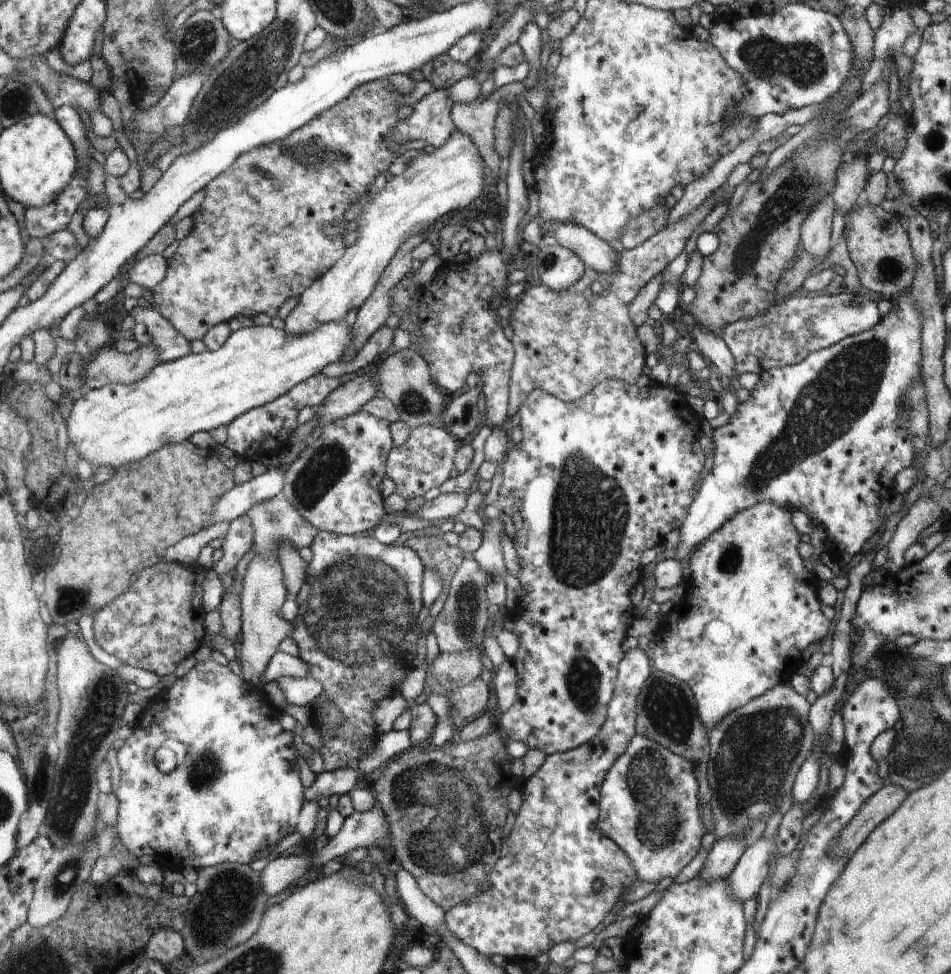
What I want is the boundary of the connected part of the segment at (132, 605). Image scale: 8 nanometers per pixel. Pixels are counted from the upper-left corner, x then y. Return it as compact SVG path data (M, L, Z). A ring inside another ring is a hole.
M159 561L143 572L127 593L95 614L96 643L124 666L154 672L158 677L169 675L205 641L207 611L203 602L208 577L208 570L197 563L186 568L184 564Z

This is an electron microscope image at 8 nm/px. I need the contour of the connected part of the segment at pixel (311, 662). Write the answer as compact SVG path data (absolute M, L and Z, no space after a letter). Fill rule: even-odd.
M327 531L318 534L312 549L312 560L306 566L304 584L300 586L294 600L298 603L298 615L292 621L294 633L290 638L299 648L302 662L310 666L306 678L314 678L322 684L322 692L314 698L313 717L315 727L321 734L324 771L334 772L348 768L352 758L360 761L366 757L366 738L374 738L376 722L372 716L374 706L392 694L400 693L396 684L408 674L412 666L418 626L416 618L422 610L422 580L424 563L420 556L408 546L392 546L380 543L370 535L338 535ZM324 702L332 702L342 712L342 722L338 730L328 730L322 724L320 708Z

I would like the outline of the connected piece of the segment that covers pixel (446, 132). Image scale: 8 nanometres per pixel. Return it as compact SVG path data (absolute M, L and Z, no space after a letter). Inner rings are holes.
M448 89L434 90L426 94L412 106L412 114L406 120L399 120L394 130L394 142L402 145L407 141L424 140L426 144L440 148L456 132L451 120L451 109L454 100Z

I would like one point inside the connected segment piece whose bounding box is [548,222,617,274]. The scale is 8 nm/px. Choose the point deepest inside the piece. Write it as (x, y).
(595, 253)

